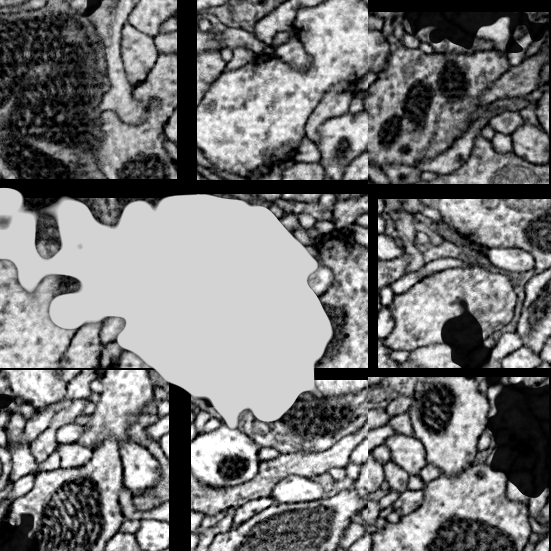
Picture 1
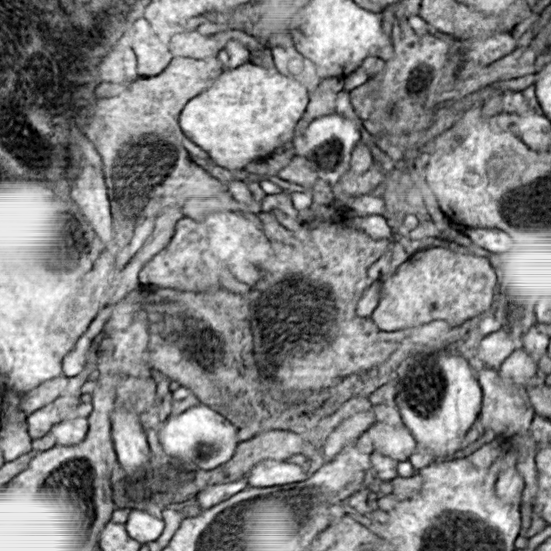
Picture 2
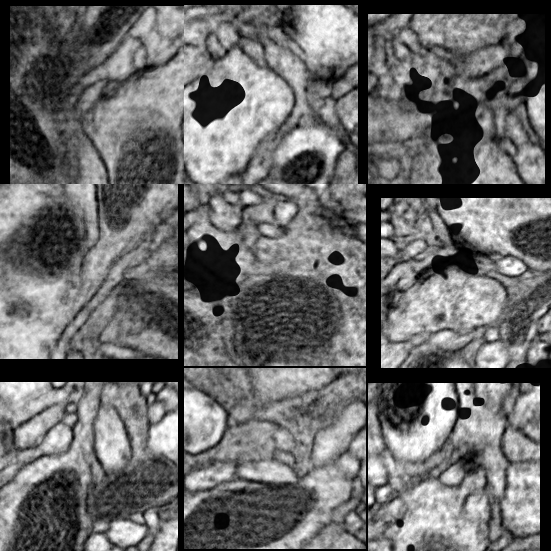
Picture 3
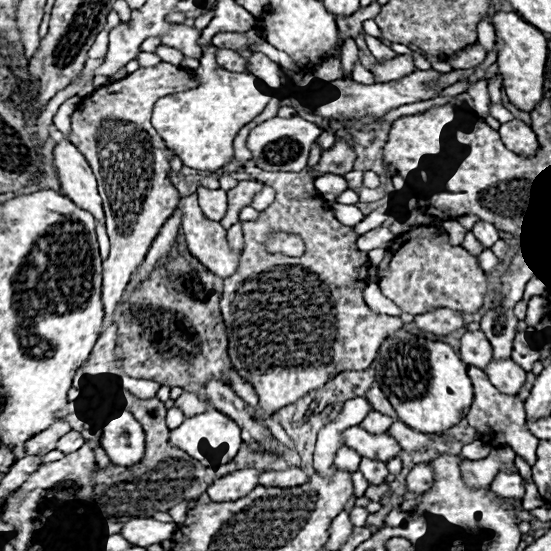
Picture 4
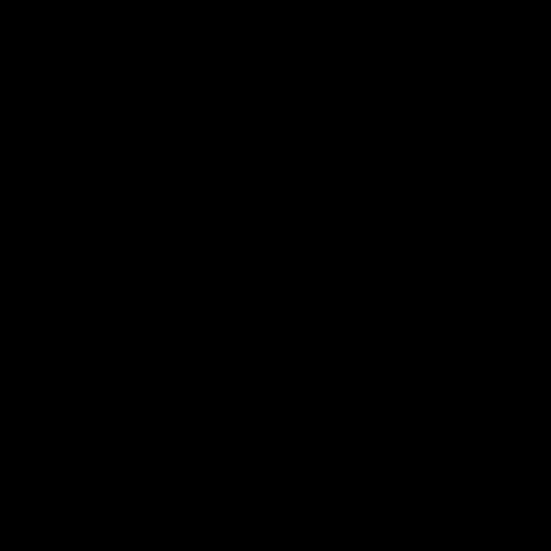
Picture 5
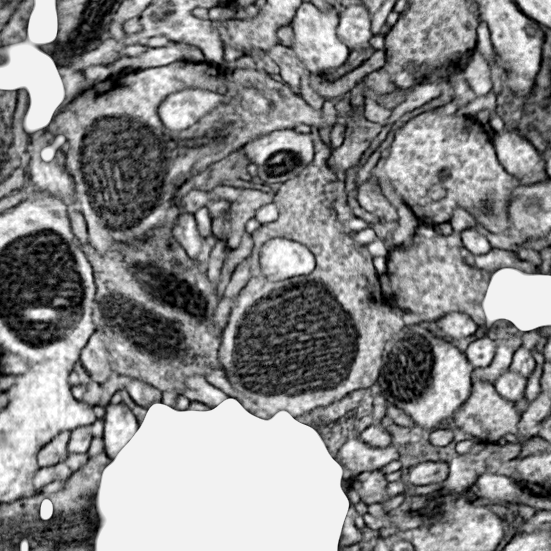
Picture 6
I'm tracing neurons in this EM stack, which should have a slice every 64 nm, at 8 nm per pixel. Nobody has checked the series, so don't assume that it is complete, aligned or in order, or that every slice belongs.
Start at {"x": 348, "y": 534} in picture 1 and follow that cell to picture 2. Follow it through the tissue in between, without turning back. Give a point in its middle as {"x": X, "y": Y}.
{"x": 338, "y": 513}

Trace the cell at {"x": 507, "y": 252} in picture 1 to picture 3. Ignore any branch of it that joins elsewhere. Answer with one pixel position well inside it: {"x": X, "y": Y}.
{"x": 511, "y": 267}

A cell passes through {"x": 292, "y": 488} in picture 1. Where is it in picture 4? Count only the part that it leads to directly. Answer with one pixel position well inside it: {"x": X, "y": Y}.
{"x": 289, "y": 478}

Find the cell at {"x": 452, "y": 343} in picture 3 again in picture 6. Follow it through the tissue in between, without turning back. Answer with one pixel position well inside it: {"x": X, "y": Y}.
{"x": 457, "y": 326}

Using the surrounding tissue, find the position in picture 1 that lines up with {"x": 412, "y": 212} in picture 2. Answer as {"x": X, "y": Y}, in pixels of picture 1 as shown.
{"x": 424, "y": 233}

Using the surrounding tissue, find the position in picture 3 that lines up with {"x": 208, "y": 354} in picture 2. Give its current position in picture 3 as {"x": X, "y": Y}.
{"x": 196, "y": 339}

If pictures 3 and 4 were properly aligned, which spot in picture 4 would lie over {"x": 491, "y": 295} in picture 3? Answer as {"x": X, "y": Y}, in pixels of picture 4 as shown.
{"x": 467, "y": 272}

